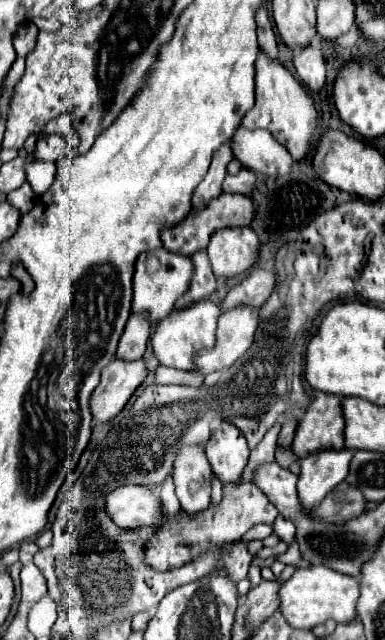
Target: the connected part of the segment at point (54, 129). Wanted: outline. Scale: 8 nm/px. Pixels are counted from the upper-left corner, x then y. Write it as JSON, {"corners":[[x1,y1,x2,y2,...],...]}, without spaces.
{"corners":[[64,114,64,116,58,116,54,120,50,120,44,128,42,128,42,136,50,136,50,134,60,134,66,138,66,142,76,150,78,148,78,142,80,138,76,136,76,130,72,128,72,116]]}

